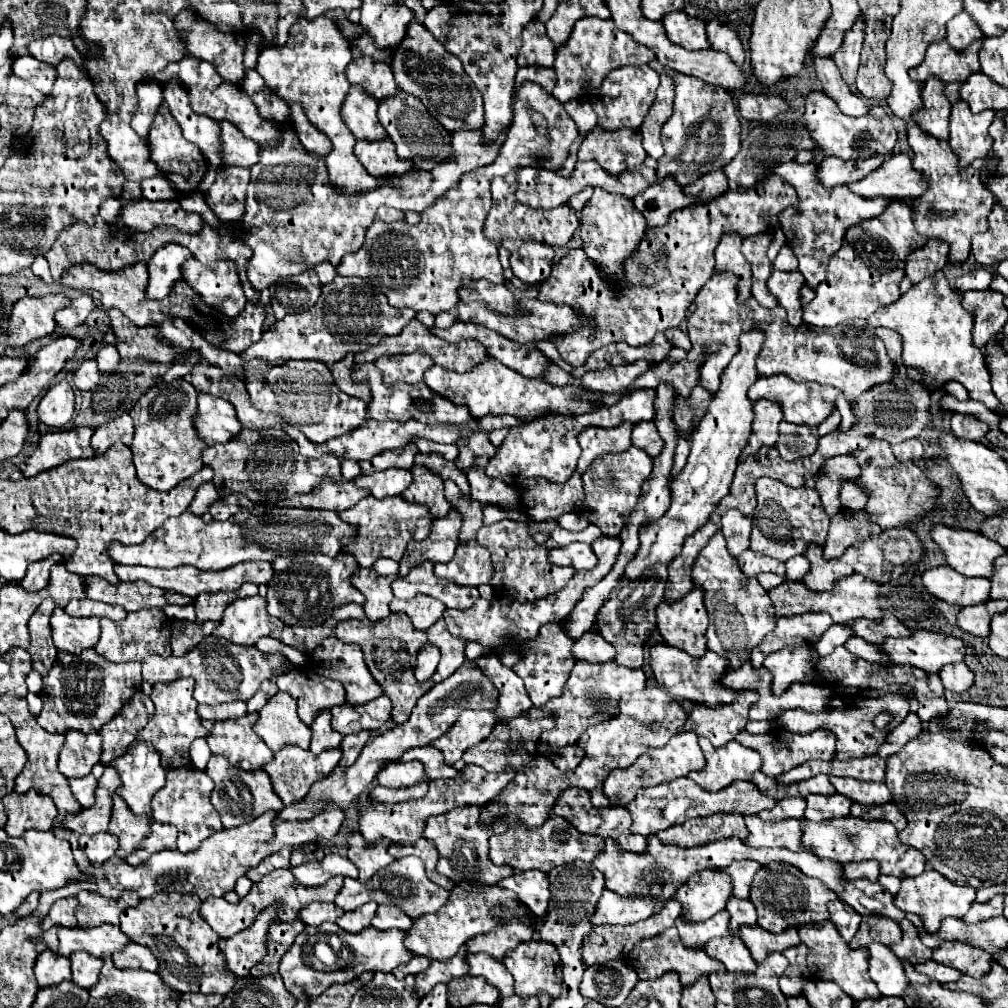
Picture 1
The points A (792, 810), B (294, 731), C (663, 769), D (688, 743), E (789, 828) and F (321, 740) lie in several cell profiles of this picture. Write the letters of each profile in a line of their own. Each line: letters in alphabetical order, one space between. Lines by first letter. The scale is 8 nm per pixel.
A
B
C D
E
F

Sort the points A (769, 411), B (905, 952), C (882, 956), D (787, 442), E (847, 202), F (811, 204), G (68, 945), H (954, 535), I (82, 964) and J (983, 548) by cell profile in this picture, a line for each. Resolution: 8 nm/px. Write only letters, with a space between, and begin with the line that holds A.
A
B
C
D
E F
G
H J
I

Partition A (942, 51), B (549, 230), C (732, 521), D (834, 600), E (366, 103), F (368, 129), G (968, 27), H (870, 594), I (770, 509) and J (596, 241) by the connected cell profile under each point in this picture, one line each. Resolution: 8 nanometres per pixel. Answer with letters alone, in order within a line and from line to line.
A
B
C
D H
E F
G
I
J

